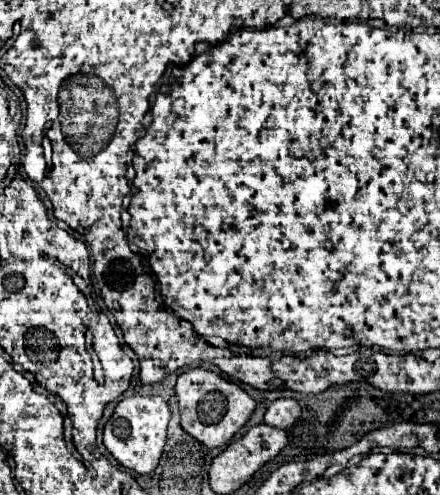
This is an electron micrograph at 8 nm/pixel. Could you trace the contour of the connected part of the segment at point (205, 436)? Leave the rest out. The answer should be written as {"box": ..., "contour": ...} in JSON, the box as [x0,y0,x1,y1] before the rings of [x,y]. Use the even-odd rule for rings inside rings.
{"box":[176,368,256,448],"contour":[[[192,368],[178,376],[176,398],[180,406],[182,428],[208,448],[216,448],[230,442],[232,436],[250,420],[256,408],[254,398],[244,392],[238,384],[228,382],[216,372],[204,368]]]}

